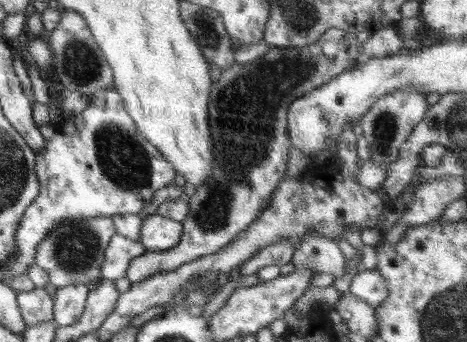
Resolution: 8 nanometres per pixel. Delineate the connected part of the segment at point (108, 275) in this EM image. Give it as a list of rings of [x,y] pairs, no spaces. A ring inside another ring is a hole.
[[[114,234],[104,252],[101,279],[117,280],[125,277],[129,263],[146,251],[140,241],[132,241],[123,235]]]

